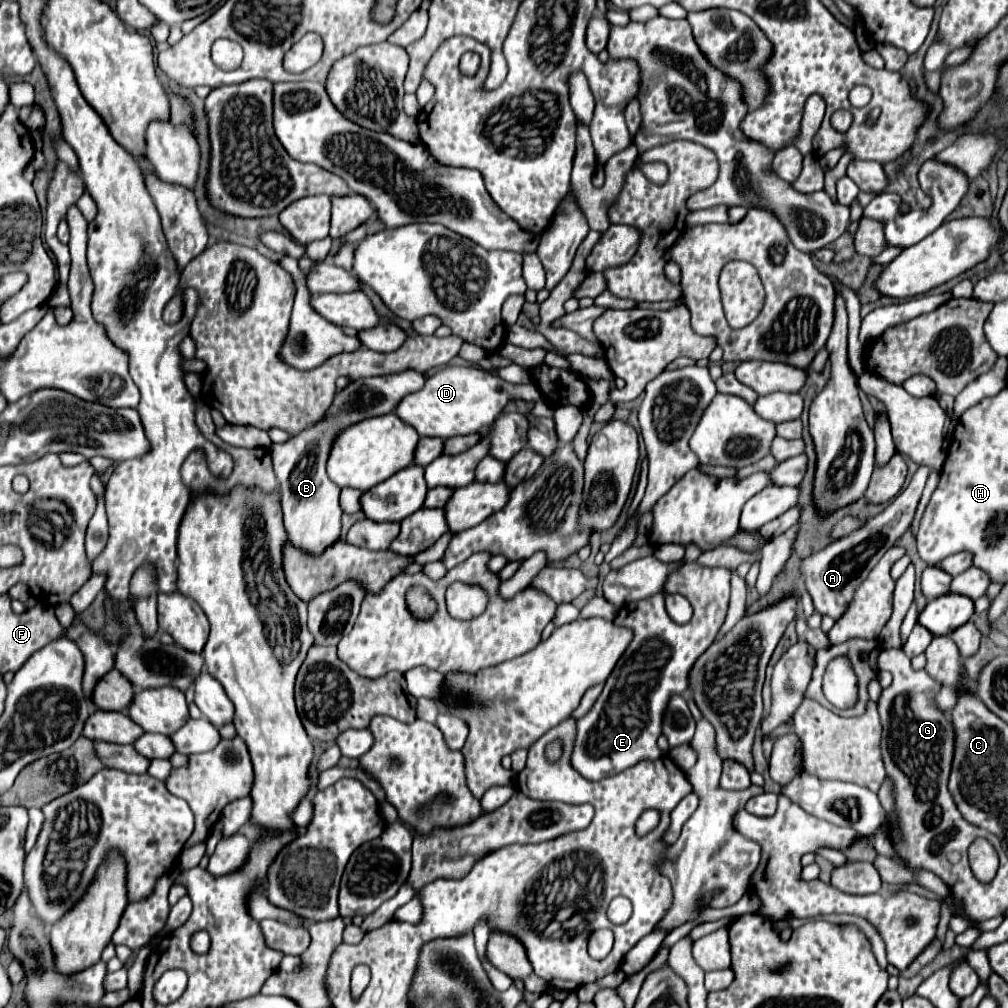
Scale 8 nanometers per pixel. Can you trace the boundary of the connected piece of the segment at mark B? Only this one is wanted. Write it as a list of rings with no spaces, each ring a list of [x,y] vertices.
[[[406,370],[400,374],[388,374],[388,376],[374,376],[350,382],[342,392],[336,394],[332,406],[324,414],[324,418],[302,430],[300,434],[292,436],[284,444],[272,444],[272,466],[280,484],[282,494],[282,514],[284,514],[284,528],[288,532],[288,542],[296,546],[302,552],[308,552],[312,556],[320,556],[326,548],[330,548],[334,542],[340,540],[342,530],[342,508],[338,504],[340,488],[328,480],[326,476],[326,460],[330,454],[330,446],[336,438],[336,434],[360,420],[382,416],[394,412],[396,404],[406,396],[424,386],[426,378],[424,374],[418,374],[414,370]]]

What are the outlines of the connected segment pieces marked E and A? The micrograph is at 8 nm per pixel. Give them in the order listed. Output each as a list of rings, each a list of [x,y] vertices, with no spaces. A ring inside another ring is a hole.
[[[698,562],[684,564],[680,570],[674,570],[668,574],[668,582],[664,586],[664,592],[654,594],[652,598],[644,598],[640,602],[622,606],[616,616],[618,626],[628,626],[634,630],[634,640],[618,660],[614,672],[606,680],[606,686],[596,700],[594,708],[576,722],[576,738],[574,738],[574,750],[570,764],[574,770],[584,776],[586,780],[602,780],[606,776],[614,776],[618,772],[624,772],[632,766],[636,766],[642,760],[656,760],[662,756],[658,752],[656,740],[662,734],[662,712],[670,700],[672,694],[682,694],[688,688],[688,672],[696,658],[714,642],[716,634],[720,632],[720,626],[724,624],[726,612],[728,612],[728,598],[730,598],[730,570],[728,568],[708,568],[700,566]],[[666,594],[682,594],[688,598],[688,602],[694,608],[692,620],[688,624],[676,624],[668,614],[664,606]]]
[[[920,466],[918,472],[914,474],[914,478],[910,480],[908,488],[904,492],[900,492],[900,496],[894,498],[894,502],[880,512],[876,518],[868,520],[864,526],[860,526],[860,530],[836,540],[834,544],[826,546],[820,552],[814,552],[812,556],[802,560],[802,578],[806,582],[808,594],[814,600],[814,606],[820,614],[826,614],[834,620],[840,618],[840,614],[844,614],[844,610],[848,610],[856,586],[860,586],[860,582],[864,582],[864,578],[870,574],[870,570],[880,562],[880,558],[886,554],[888,548],[892,548],[906,530],[910,530],[924,484],[928,480],[930,468],[928,466]]]

